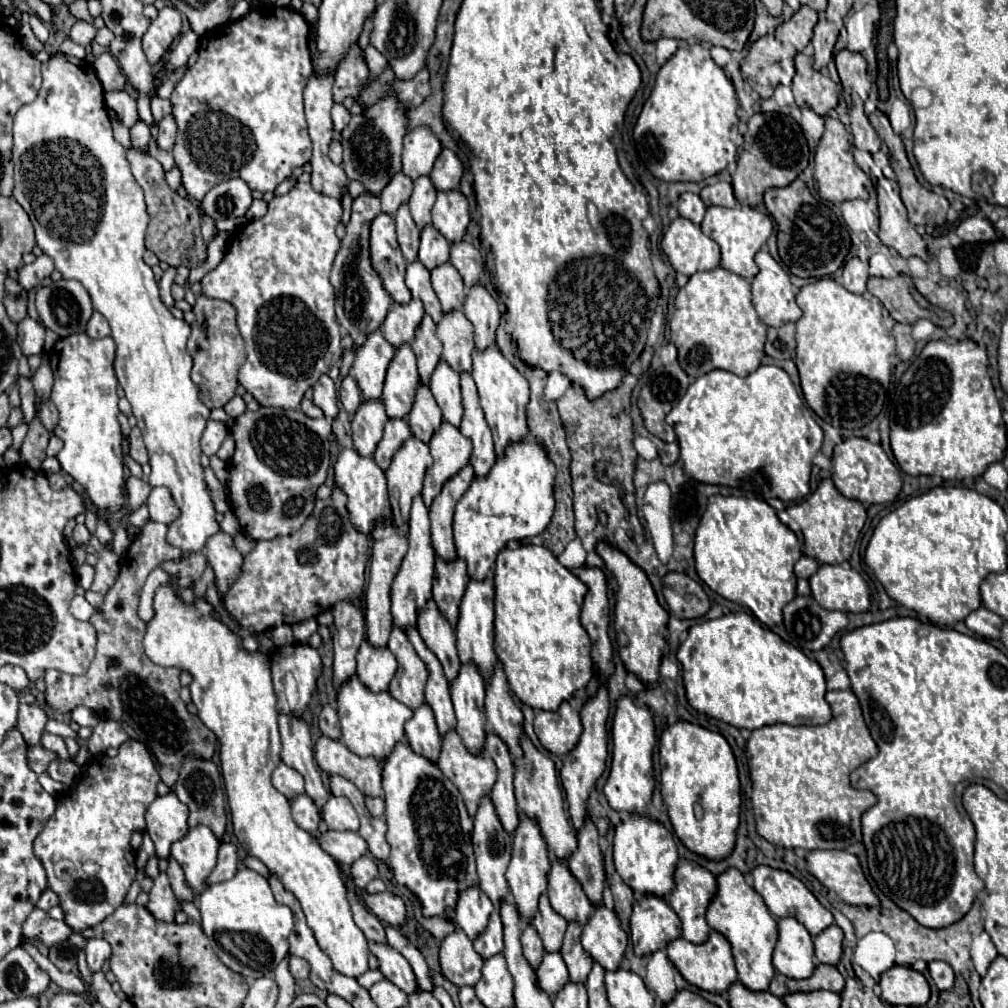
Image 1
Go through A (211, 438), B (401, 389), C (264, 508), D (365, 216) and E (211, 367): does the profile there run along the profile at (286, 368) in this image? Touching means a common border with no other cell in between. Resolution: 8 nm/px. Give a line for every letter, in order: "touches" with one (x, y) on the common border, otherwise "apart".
A: apart
B: apart
C: touches (280, 407)
D: touches (333, 288)
E: touches (237, 328)

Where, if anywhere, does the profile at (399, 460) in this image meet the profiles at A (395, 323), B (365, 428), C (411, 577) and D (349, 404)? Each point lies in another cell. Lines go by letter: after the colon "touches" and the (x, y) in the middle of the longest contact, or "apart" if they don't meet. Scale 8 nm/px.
A: apart
B: apart
C: touches (410, 507)
D: apart

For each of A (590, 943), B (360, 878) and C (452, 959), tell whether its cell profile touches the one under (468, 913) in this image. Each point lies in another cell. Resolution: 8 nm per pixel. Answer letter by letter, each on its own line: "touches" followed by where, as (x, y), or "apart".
A: apart
B: apart
C: touches (465, 933)

